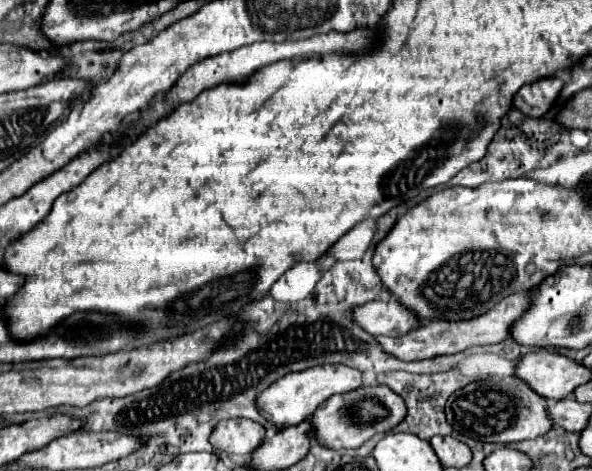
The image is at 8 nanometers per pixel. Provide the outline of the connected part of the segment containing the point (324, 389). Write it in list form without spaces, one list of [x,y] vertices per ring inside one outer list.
[[[325,364],[317,368],[307,368],[301,372],[293,372],[289,376],[283,376],[275,384],[271,384],[267,390],[263,390],[257,396],[257,408],[259,412],[271,420],[273,424],[283,424],[283,426],[293,426],[309,416],[331,396],[335,394],[347,394],[363,386],[363,374],[357,368],[349,368],[343,364]]]

